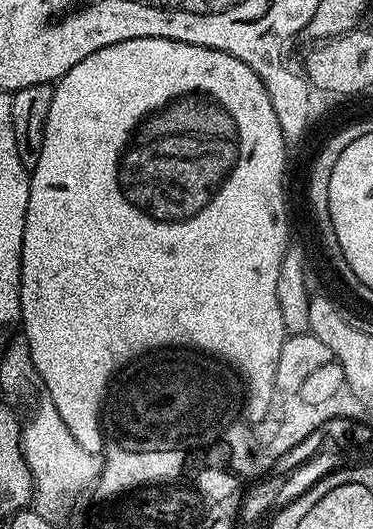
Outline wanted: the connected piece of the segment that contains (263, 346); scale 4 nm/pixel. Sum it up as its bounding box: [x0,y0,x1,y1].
[20,37,292,454]

